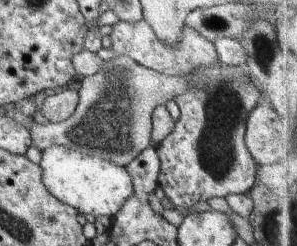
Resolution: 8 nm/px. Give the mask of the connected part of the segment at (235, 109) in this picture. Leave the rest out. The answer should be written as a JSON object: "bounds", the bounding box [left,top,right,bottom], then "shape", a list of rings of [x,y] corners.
{"bounds":[157,62,263,215],"shape":[[[219,62],[214,67],[196,69],[183,75],[186,81],[194,81],[194,89],[188,89],[184,95],[177,95],[175,102],[180,109],[180,118],[174,125],[172,133],[162,139],[157,147],[160,158],[160,175],[158,183],[174,209],[185,215],[196,203],[210,201],[226,195],[251,194],[256,187],[257,164],[246,147],[246,119],[250,111],[263,101],[263,94],[254,87],[251,76],[244,67],[233,64],[223,65]]]}

